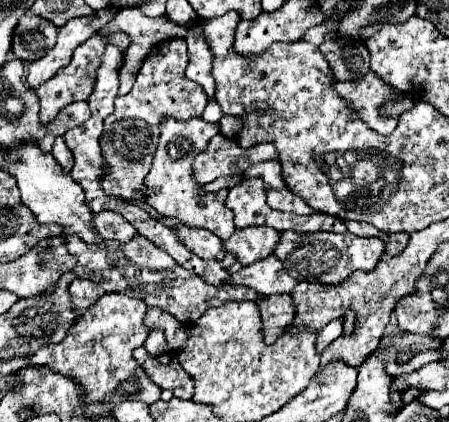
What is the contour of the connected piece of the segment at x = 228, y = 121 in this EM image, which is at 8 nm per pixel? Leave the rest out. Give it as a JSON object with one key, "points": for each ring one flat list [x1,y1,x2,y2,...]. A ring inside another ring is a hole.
{"points":[[223,116,221,118,221,134,227,136,227,138,235,138,237,132,239,132,239,118]]}

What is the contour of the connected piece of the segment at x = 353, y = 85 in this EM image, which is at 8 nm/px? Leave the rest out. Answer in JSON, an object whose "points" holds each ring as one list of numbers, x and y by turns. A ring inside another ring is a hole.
{"points":[[369,72,357,82,343,82,335,86,335,92,351,110,359,114,359,120,363,120,377,134,389,136,395,130,397,118,379,118,379,102,395,94,395,90,393,86,387,86,387,82,375,78,375,74]]}

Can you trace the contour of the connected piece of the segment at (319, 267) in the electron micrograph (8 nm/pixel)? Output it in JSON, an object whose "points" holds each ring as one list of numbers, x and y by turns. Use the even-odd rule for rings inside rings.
{"points":[[281,232,275,256,283,262,283,268,297,282,319,282,319,284,339,284,355,270,373,270,383,256,381,238,355,238,355,234,331,234,331,232]]}

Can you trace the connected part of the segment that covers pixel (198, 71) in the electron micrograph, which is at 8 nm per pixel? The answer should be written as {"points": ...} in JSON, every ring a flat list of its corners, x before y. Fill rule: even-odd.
{"points":[[197,20,193,26,189,26,185,40,189,44,189,66,187,66,187,78,203,86,209,100,215,98,215,80,211,74,213,54,209,50,209,44,203,38,203,20]]}

